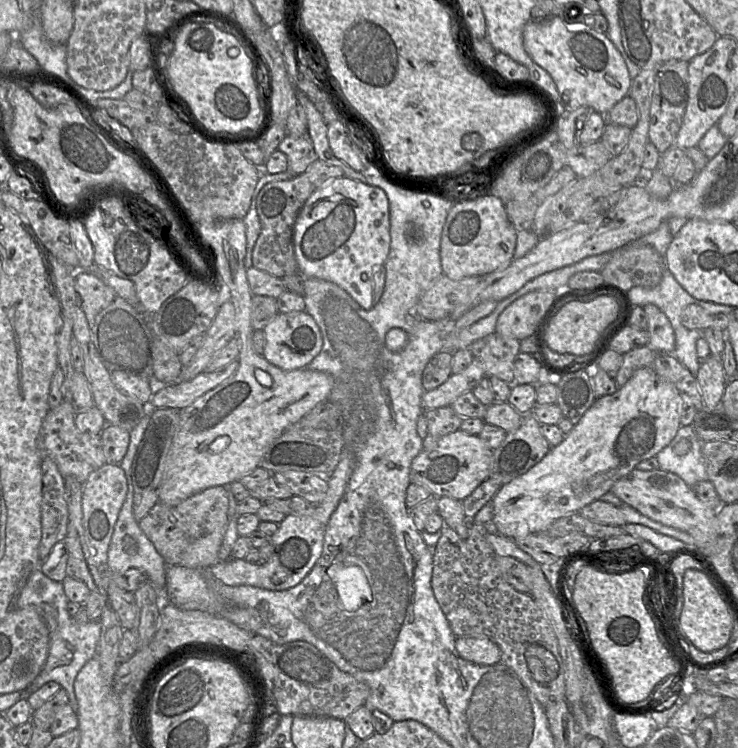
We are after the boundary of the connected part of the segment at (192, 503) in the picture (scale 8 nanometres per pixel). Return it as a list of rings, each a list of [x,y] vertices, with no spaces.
[[[223,486],[207,488],[196,493],[176,506],[167,506],[158,502],[138,525],[152,542],[167,565],[180,565],[186,548],[194,541],[212,533],[225,534],[229,522],[229,500]]]

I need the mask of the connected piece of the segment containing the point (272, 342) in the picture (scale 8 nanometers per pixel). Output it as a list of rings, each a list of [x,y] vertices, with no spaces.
[[[305,310],[300,312],[278,313],[265,326],[265,347],[262,356],[274,366],[283,370],[296,370],[307,367],[320,353],[323,337],[314,318]]]

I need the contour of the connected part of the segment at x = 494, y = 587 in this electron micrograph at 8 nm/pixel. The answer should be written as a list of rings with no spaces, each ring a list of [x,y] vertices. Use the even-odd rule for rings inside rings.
[[[473,524],[469,526],[469,536],[466,539],[462,539],[455,531],[449,529],[442,530],[442,535],[438,540],[437,544],[432,549],[433,552],[433,571],[431,578],[431,586],[434,596],[444,613],[449,626],[456,637],[486,637],[496,643],[501,650],[501,661],[508,667],[510,667],[528,686],[532,694],[535,696],[537,701],[545,707],[548,703],[557,703],[566,699],[566,686],[565,686],[565,666],[561,659],[558,640],[555,633],[549,624],[548,620],[544,616],[543,611],[538,607],[534,599],[525,593],[518,592],[510,584],[508,584],[502,576],[502,573],[497,564],[496,553],[490,546],[486,539],[487,531],[484,525]]]

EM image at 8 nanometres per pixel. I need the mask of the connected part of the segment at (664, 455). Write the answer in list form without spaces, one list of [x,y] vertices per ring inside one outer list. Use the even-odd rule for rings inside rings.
[[[693,425],[681,426],[670,444],[656,454],[659,469],[676,474],[690,487],[708,480],[702,444]],[[683,438],[690,442],[690,450],[687,454],[679,456],[675,453],[674,447]]]

